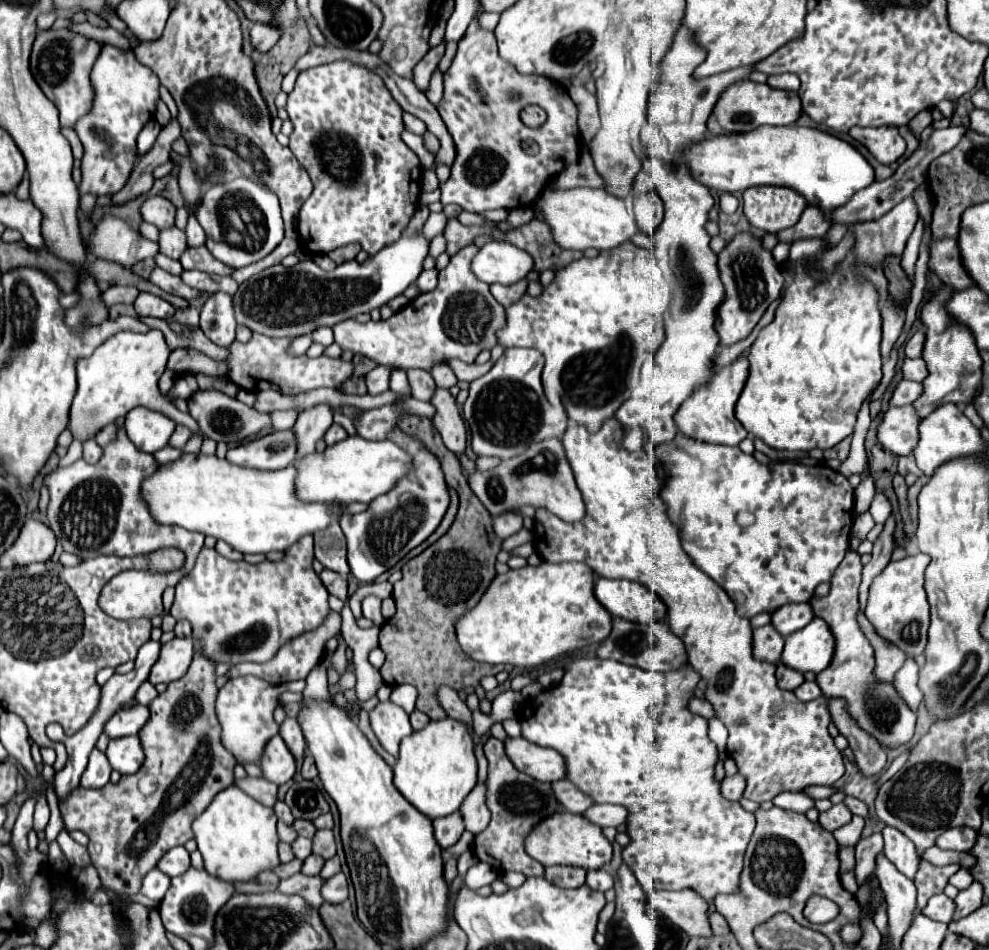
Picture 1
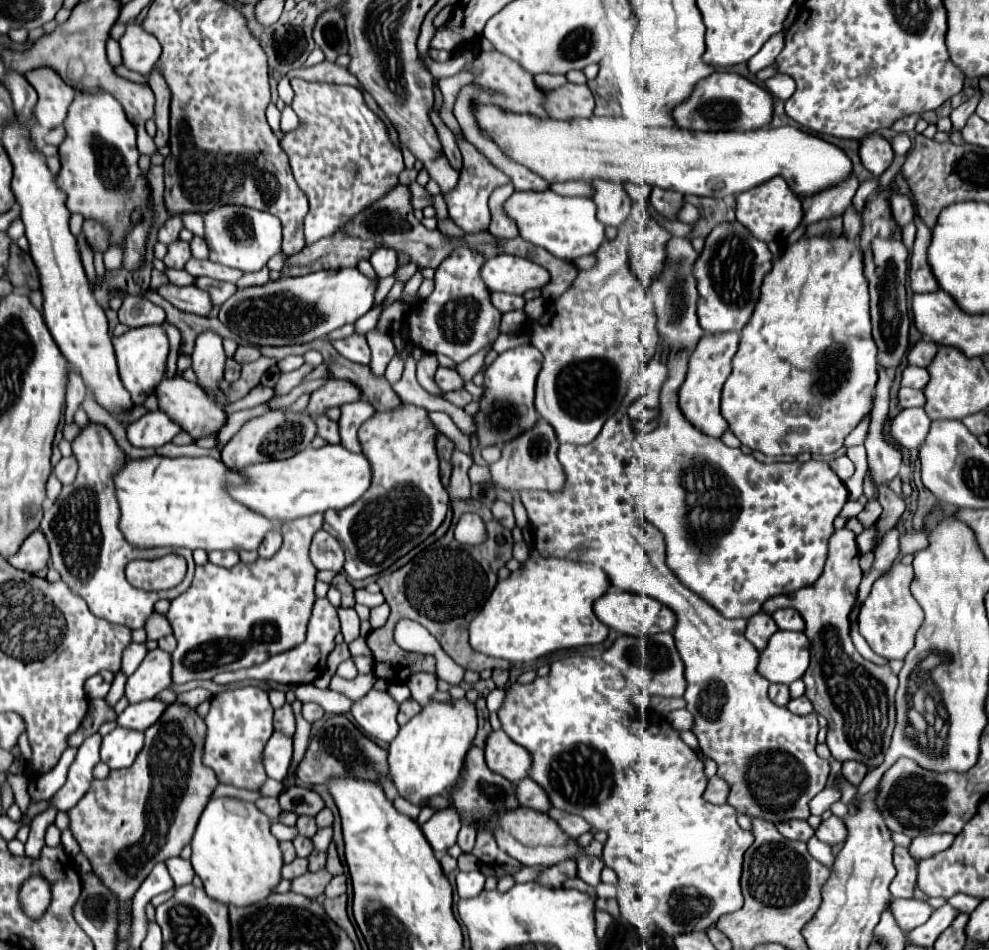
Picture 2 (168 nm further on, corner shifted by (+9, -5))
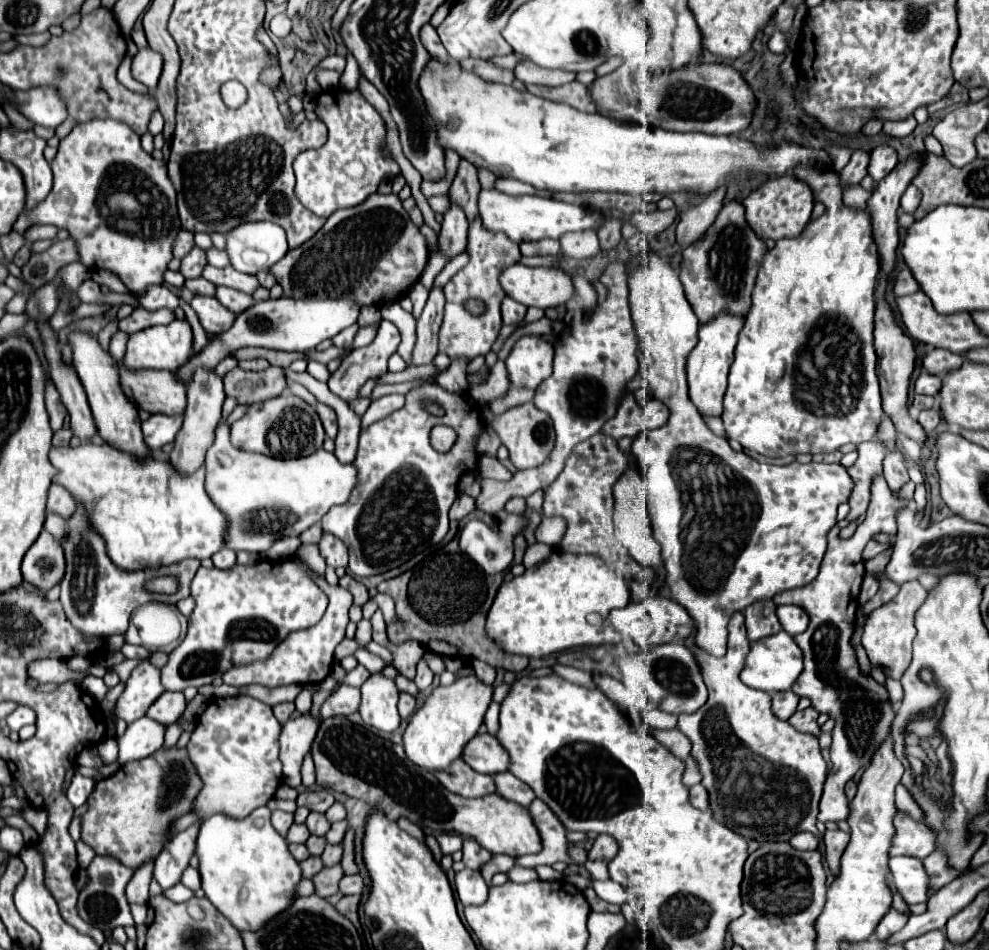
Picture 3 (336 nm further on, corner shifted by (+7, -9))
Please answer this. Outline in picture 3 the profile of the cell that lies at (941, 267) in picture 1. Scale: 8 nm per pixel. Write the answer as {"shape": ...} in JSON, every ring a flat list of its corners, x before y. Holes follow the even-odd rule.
{"shape":[[903,268,893,284,893,292,895,296,907,296,907,294,915,294,919,292,919,282,913,278,909,268]]}

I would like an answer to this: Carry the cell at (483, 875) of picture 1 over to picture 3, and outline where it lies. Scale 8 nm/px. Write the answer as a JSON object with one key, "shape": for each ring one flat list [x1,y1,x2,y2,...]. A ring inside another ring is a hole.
{"shape":[[465,868,455,876,455,890,459,900,467,906,467,904,483,904,487,900,489,886,483,880,481,872]]}

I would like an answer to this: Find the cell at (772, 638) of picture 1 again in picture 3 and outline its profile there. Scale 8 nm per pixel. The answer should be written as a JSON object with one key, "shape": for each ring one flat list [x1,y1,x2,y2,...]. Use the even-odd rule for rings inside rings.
{"shape":[[761,600,745,608,745,624,747,624,747,636,751,642,773,636,781,630,781,624,775,616,775,604,771,600]]}

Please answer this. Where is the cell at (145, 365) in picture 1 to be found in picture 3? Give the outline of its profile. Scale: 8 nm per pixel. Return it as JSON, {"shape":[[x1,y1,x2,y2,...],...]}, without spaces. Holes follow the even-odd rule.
{"shape":[[177,318,167,326,145,328,141,332,135,332,129,336,127,352,123,356,123,366,127,370,149,370,149,368,153,368,153,370,177,372,187,362,187,358,191,356,191,340,193,340,193,334,191,334,189,322,177,320]]}

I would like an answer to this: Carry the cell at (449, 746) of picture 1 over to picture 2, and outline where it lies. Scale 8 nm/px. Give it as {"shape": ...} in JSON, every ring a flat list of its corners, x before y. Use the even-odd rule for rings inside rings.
{"shape":[[451,698,449,702,431,702,415,718,401,726,389,746,391,778,399,794,415,806,425,806,425,800,435,794,445,794,447,786,455,784,463,766,465,754,477,732,477,710,467,698]]}

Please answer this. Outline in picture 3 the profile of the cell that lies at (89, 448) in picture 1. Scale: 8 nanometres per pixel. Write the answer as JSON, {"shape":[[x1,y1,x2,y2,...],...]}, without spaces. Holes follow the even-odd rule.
{"shape":[[53,484,49,490,49,502,47,502,47,510,53,510,57,514,61,514,63,518,69,518,71,512,75,510,77,502,73,498,73,494,59,484]]}

